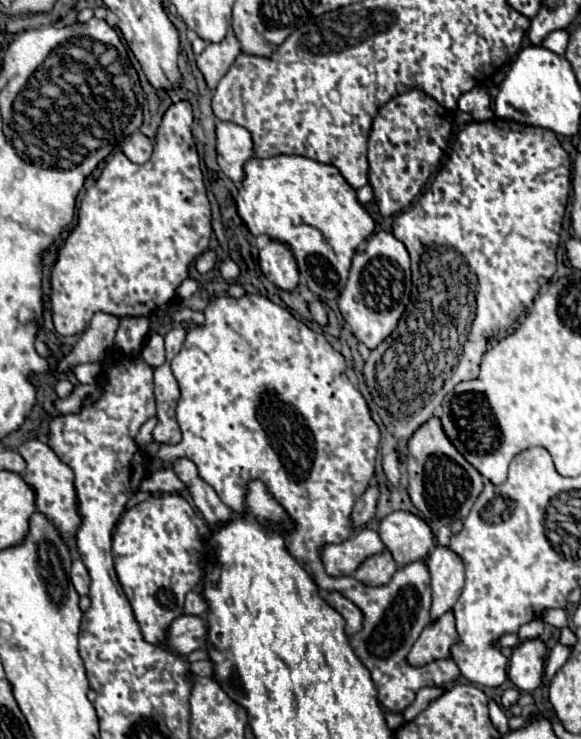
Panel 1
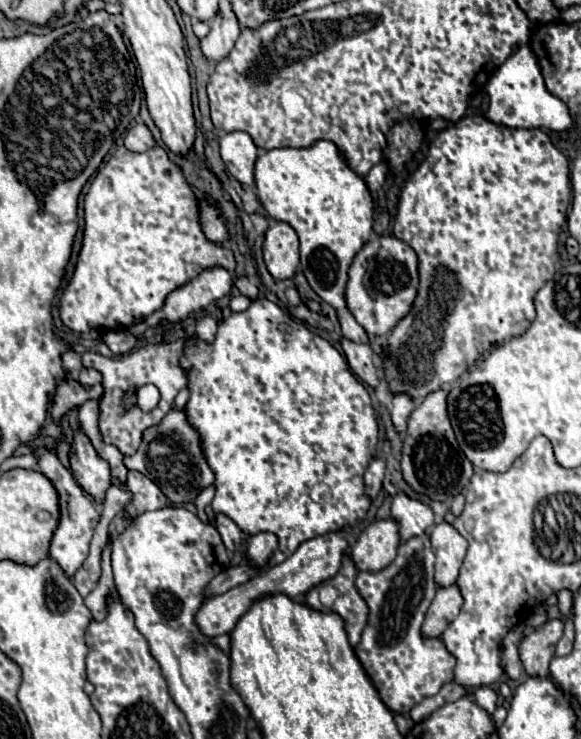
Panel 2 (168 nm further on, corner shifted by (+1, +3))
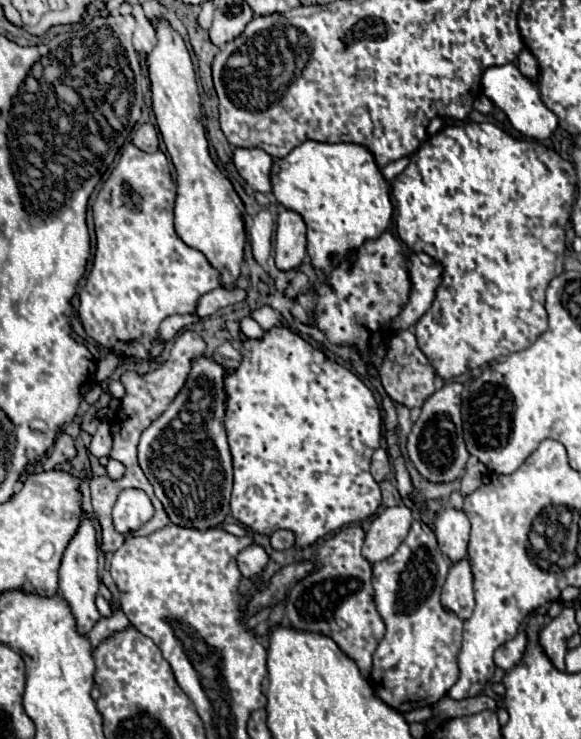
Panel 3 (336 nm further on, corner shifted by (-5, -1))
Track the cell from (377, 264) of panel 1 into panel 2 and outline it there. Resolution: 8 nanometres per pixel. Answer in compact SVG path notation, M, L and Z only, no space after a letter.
M380 236L374 244L366 244L350 266L346 286L348 310L370 336L386 336L410 312L418 292L418 256L402 240Z

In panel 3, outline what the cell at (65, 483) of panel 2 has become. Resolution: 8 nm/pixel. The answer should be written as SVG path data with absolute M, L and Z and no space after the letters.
M82 516L80 528L76 530L74 538L70 540L68 548L64 550L62 556L62 564L60 564L60 592L64 594L64 598L68 600L72 614L78 622L78 630L82 634L88 634L90 628L96 624L96 620L100 618L100 612L94 604L94 598L98 594L98 532L96 532L96 522Z

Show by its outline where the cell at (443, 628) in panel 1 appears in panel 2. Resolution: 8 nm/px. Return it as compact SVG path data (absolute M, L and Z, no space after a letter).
M456 584L452 586L440 586L436 590L436 596L426 612L426 620L422 626L422 634L426 638L432 636L442 636L442 632L446 630L446 626L458 616L460 608L462 608L462 594L460 588Z

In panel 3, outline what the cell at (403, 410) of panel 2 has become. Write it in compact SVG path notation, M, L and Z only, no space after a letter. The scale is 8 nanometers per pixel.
M400 330L400 332L390 334L384 344L386 344L386 356L384 356L382 366L380 366L380 382L386 390L386 394L394 402L398 402L410 410L422 408L426 398L430 394L434 394L436 378L434 378L434 370L432 370L428 358L420 352L420 348L416 344L414 334L408 330Z

